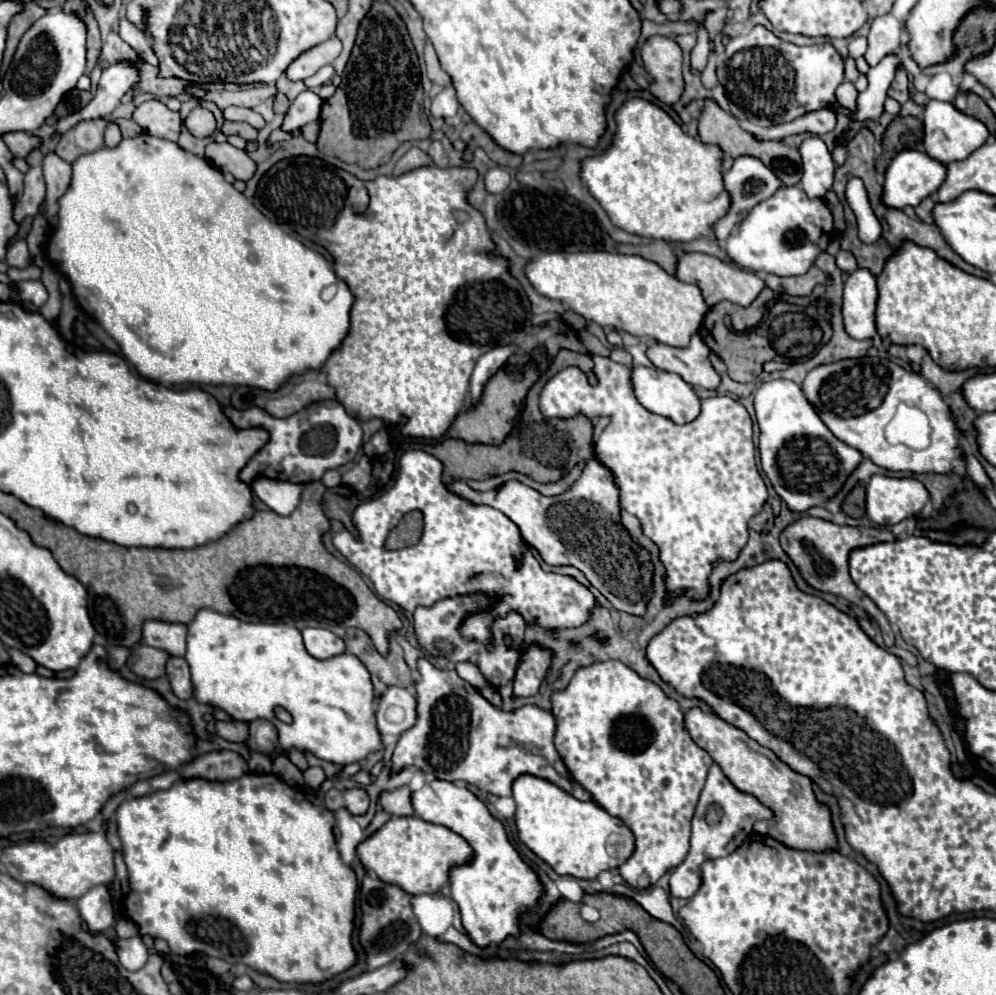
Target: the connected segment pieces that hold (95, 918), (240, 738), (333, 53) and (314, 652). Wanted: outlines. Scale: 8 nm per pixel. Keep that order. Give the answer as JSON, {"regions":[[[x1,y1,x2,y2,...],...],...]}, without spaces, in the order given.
{"regions":[[[96,886,76,900,82,920,86,922,90,932,104,932,114,924,114,902,112,894,106,886]],[[216,722,216,734,228,742,248,742,248,724,246,722]],[[332,36,330,40,310,48,308,52,304,52,302,56,298,56,286,70,290,80,306,80,308,76,314,76,322,66,332,64,338,54,342,52,342,44,336,36]],[[304,628,304,646,314,658,332,658,346,652,346,644,342,644,342,638,334,636,334,632,326,628]]]}

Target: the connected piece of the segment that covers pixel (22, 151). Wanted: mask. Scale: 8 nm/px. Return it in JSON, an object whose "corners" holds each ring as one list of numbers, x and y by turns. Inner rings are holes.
{"corners":[[10,132,10,134,4,134,2,140,6,142,6,146,10,148,10,152,16,158,26,158,32,150,40,148,40,144,42,144,42,140,38,136,32,136,28,132]]}

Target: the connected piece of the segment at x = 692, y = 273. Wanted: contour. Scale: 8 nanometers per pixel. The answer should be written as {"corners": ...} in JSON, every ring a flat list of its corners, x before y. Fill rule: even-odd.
{"corners":[[686,252,686,254,682,254,678,258,676,278,680,282,698,284,700,290,702,290,702,294,704,294,704,300,706,300,706,304,710,308,714,304,722,302,722,300,730,300,730,302,740,304,740,306,748,306,758,296,758,292,764,288,764,280,758,274,742,270,742,268,734,266,734,264,722,262,720,258,710,256,710,254,702,254,702,252]]}

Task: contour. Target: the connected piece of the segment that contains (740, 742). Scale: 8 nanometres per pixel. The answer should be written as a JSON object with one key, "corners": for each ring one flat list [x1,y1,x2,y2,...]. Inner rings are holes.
{"corners":[[692,708,686,712,684,720,692,740,712,756,712,760,722,768,722,772,726,772,726,776,730,776,730,780,734,780,734,786,742,788,742,792,750,792,774,812,772,820,754,824,758,834,772,836,790,848,806,852,838,850,838,836,832,826,832,810,828,804,820,804,816,800,812,780,808,776,794,772,770,748,760,746,746,732,726,724,716,714,704,714,700,708]]}

